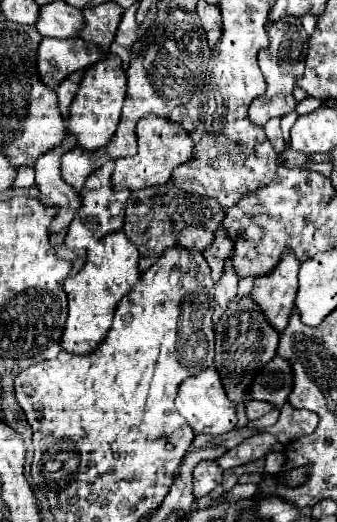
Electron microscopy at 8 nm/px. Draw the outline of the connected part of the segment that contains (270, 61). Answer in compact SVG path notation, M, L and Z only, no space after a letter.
M284 17L276 23L268 23L268 35L270 35L270 47L258 55L258 65L266 79L268 89L262 97L252 101L248 111L248 119L258 127L264 127L270 119L284 117L286 113L296 109L296 99L292 91L296 87L296 81L304 75L304 59L308 51L308 35L298 17Z

